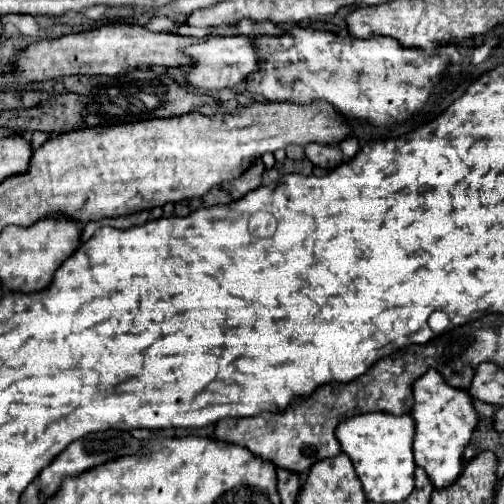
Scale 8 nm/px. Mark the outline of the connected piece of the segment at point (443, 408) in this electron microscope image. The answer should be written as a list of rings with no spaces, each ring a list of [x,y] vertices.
[[[429,368],[427,374],[413,382],[413,410],[415,438],[413,454],[415,464],[421,466],[435,488],[445,488],[455,482],[463,470],[463,450],[471,440],[473,428],[477,426],[477,412],[473,408],[473,398],[465,390],[451,388],[437,370]]]

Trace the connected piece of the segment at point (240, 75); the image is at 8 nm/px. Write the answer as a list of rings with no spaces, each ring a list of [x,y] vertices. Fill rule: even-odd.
[[[211,36],[203,42],[197,42],[197,44],[191,44],[191,46],[183,48],[183,54],[187,54],[193,60],[193,68],[187,74],[187,84],[189,84],[189,88],[195,88],[199,92],[235,88],[251,72],[257,70],[255,46],[253,46],[251,36],[229,36],[229,38]]]

